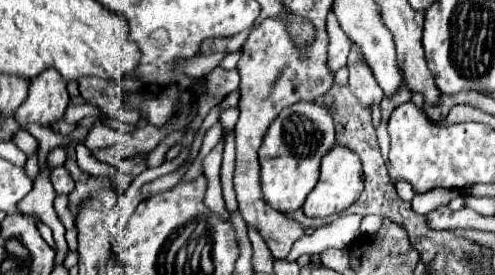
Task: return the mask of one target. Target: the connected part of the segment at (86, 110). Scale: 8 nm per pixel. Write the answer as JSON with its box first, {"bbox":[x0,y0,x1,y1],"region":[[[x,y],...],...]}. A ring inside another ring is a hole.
{"bbox":[62,103,104,123],"region":[[[82,103],[82,105],[68,105],[66,111],[64,111],[62,121],[66,121],[66,123],[76,123],[76,121],[80,121],[82,117],[88,117],[88,115],[96,115],[96,117],[104,119],[104,115],[102,115],[96,107],[90,107],[88,103]]]}

